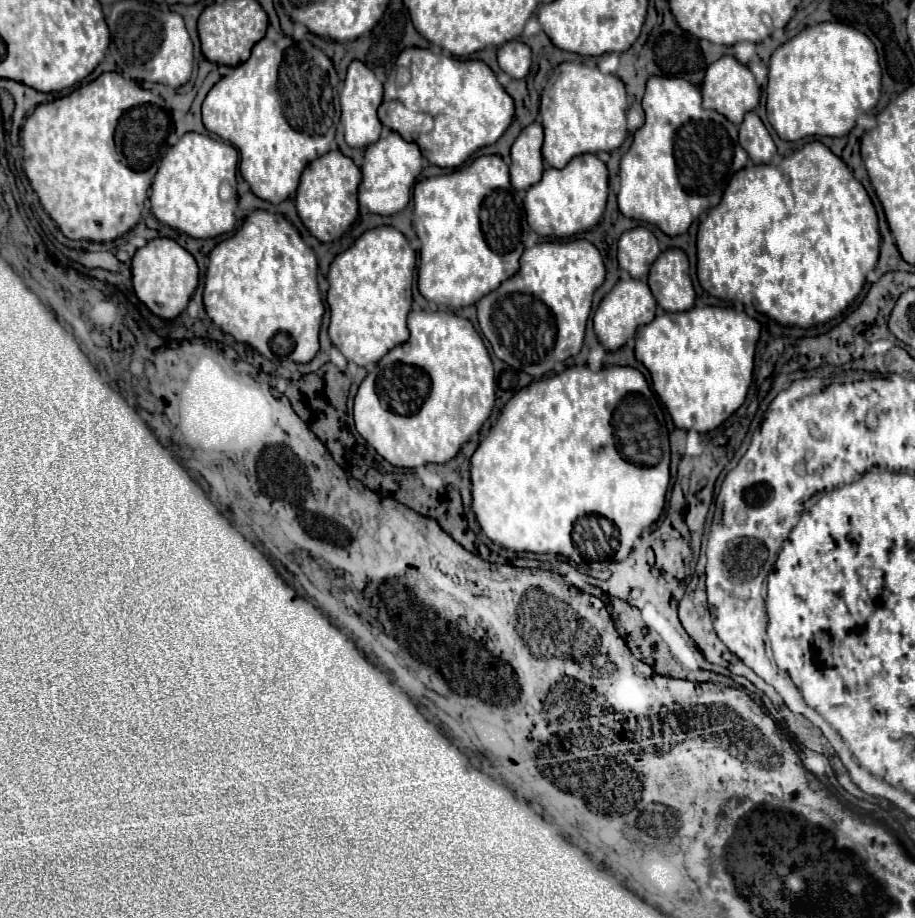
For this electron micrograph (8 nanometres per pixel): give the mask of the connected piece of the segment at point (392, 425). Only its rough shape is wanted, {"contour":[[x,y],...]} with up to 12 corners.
{"contour":[[411,312],[361,382],[387,462],[449,462],[495,404],[467,318]]}

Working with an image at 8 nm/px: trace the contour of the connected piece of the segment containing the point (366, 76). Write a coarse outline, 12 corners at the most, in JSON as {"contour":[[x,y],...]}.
{"contour":[[359,60],[341,90],[341,124],[353,148],[379,140],[383,84]]}

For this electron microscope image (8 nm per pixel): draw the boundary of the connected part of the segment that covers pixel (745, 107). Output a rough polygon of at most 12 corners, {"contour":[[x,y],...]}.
{"contour":[[721,56],[701,84],[705,108],[733,124],[759,104],[757,80]]}

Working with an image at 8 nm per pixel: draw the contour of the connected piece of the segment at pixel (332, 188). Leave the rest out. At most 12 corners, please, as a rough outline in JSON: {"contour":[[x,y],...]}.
{"contour":[[339,150],[303,170],[297,212],[335,242],[359,214],[359,166]]}

